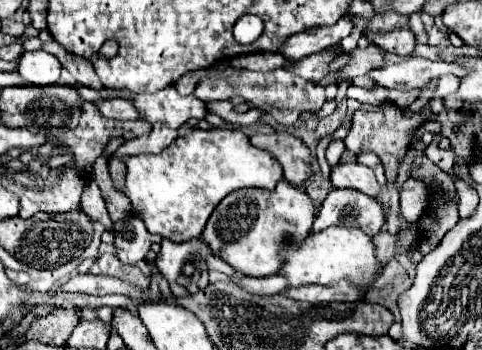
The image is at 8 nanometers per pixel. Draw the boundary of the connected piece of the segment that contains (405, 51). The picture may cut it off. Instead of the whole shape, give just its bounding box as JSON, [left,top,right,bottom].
[368,29,416,57]

